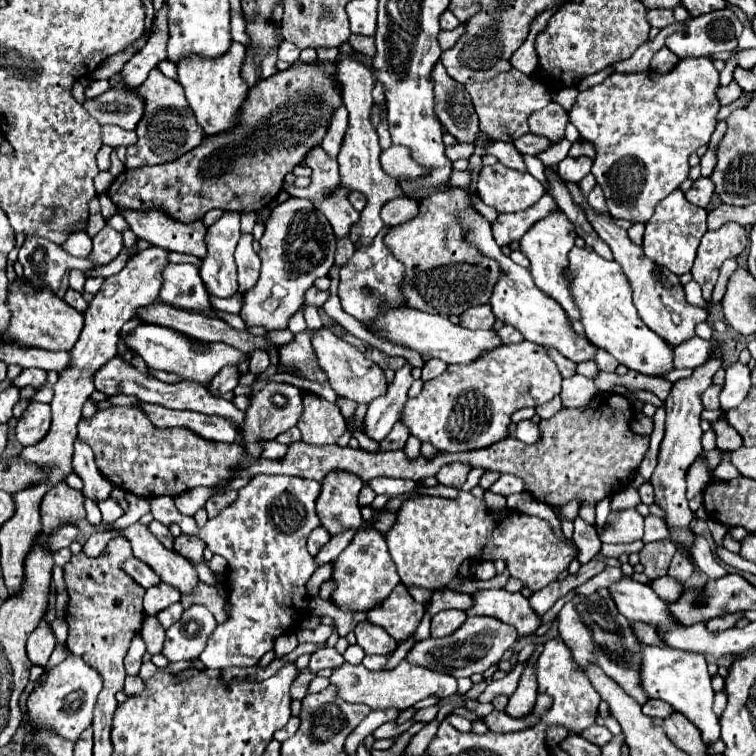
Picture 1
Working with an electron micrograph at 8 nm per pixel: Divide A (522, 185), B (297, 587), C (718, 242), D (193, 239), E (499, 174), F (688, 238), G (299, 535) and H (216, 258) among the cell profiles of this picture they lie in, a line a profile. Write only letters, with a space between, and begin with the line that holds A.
A E
B G
C
D
F
H

